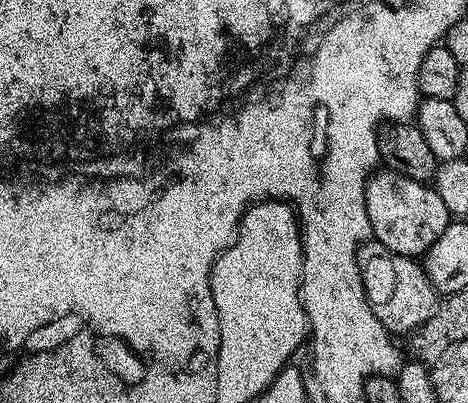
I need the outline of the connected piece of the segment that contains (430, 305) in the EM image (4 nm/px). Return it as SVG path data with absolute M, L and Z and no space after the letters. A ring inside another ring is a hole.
M367 240L358 248L358 267L360 268L360 280L364 284L364 292L368 296L372 312L376 312L376 320L380 320L380 324L384 324L384 328L392 336L399 336L398 334L409 336L434 315L440 302L439 295L428 280L425 269L415 259L400 256L396 252L384 248L384 244Z

